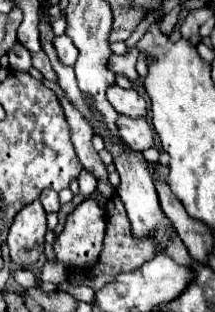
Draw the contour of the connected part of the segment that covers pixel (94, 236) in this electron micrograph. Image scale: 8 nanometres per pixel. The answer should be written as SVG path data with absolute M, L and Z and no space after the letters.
M94 199L82 201L66 219L54 243L56 259L68 267L90 267L104 239L104 211Z

